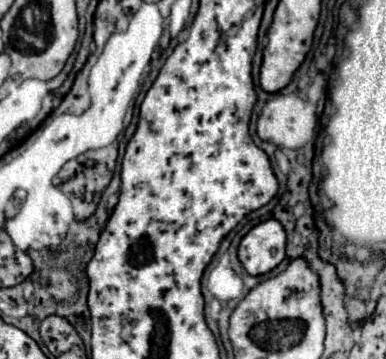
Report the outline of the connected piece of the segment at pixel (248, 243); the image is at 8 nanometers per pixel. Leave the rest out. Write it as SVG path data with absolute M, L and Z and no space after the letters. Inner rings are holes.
M278 220L254 226L238 246L238 258L250 276L260 276L284 260L286 234Z

